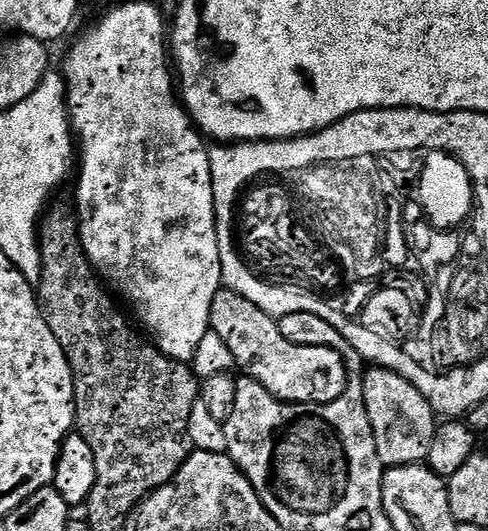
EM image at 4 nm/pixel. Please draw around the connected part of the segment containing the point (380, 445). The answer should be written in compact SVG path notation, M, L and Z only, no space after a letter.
M370 366L367 371L363 375L365 408L371 421L379 461L386 468L424 464L431 453L431 441L439 426L432 405L411 380L405 380L399 373L377 366Z

